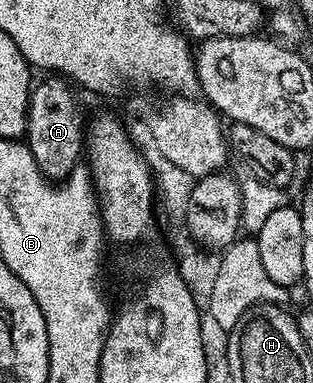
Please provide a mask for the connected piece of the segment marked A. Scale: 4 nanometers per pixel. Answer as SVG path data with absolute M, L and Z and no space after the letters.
M47 75L31 90L25 144L31 148L35 166L52 182L62 182L74 169L80 168L79 156L85 153L85 121L79 101L70 84L62 76Z

